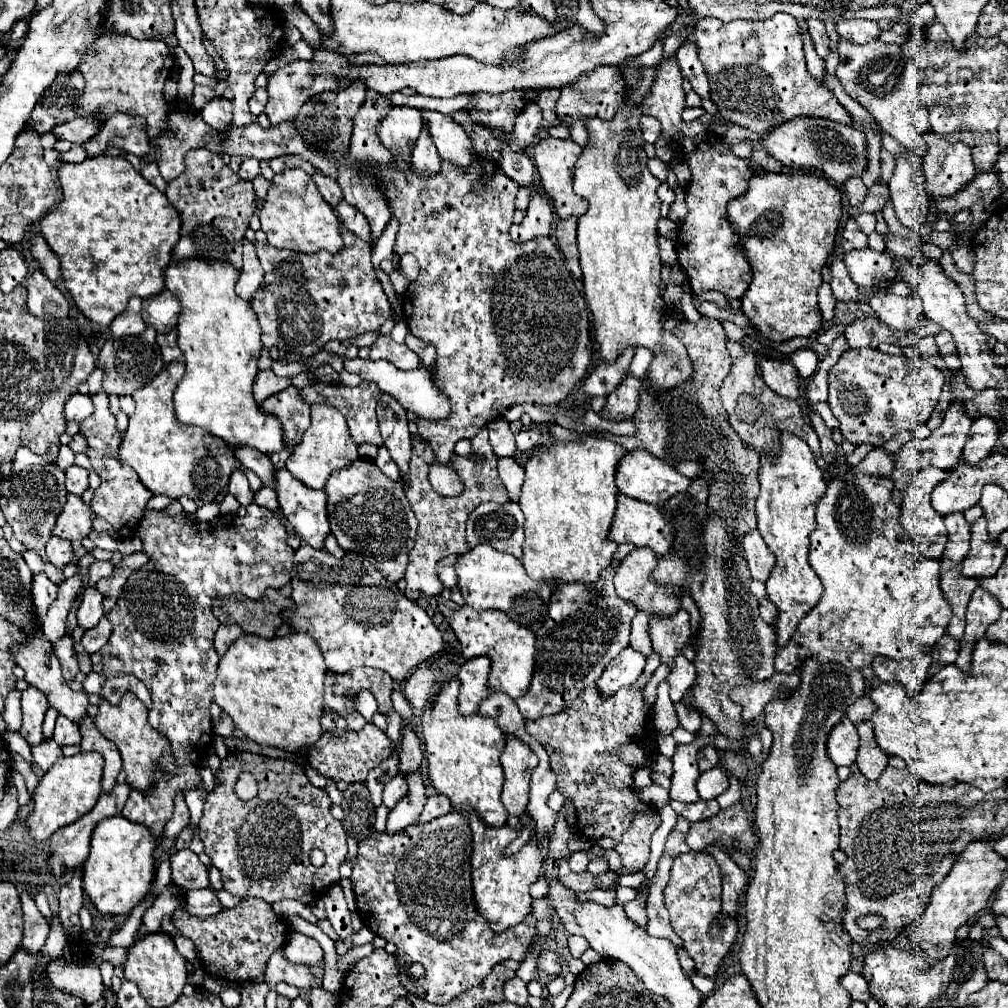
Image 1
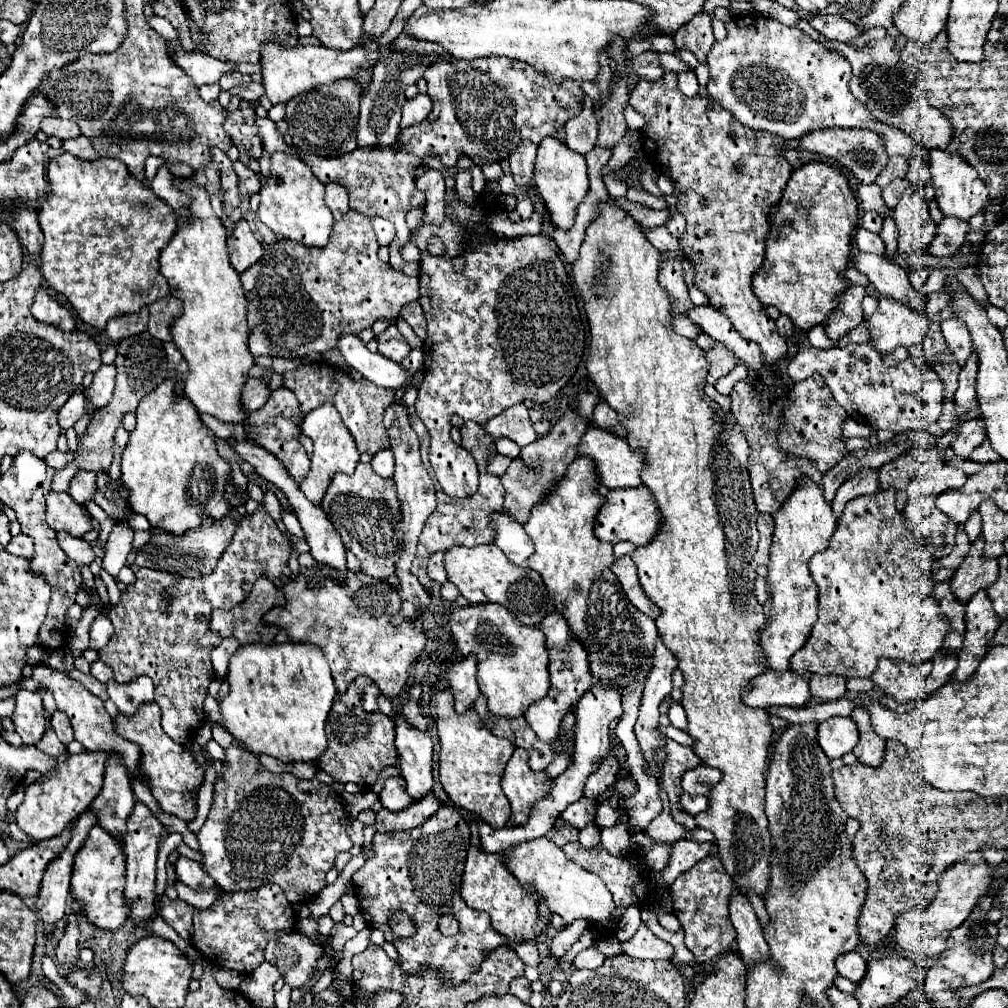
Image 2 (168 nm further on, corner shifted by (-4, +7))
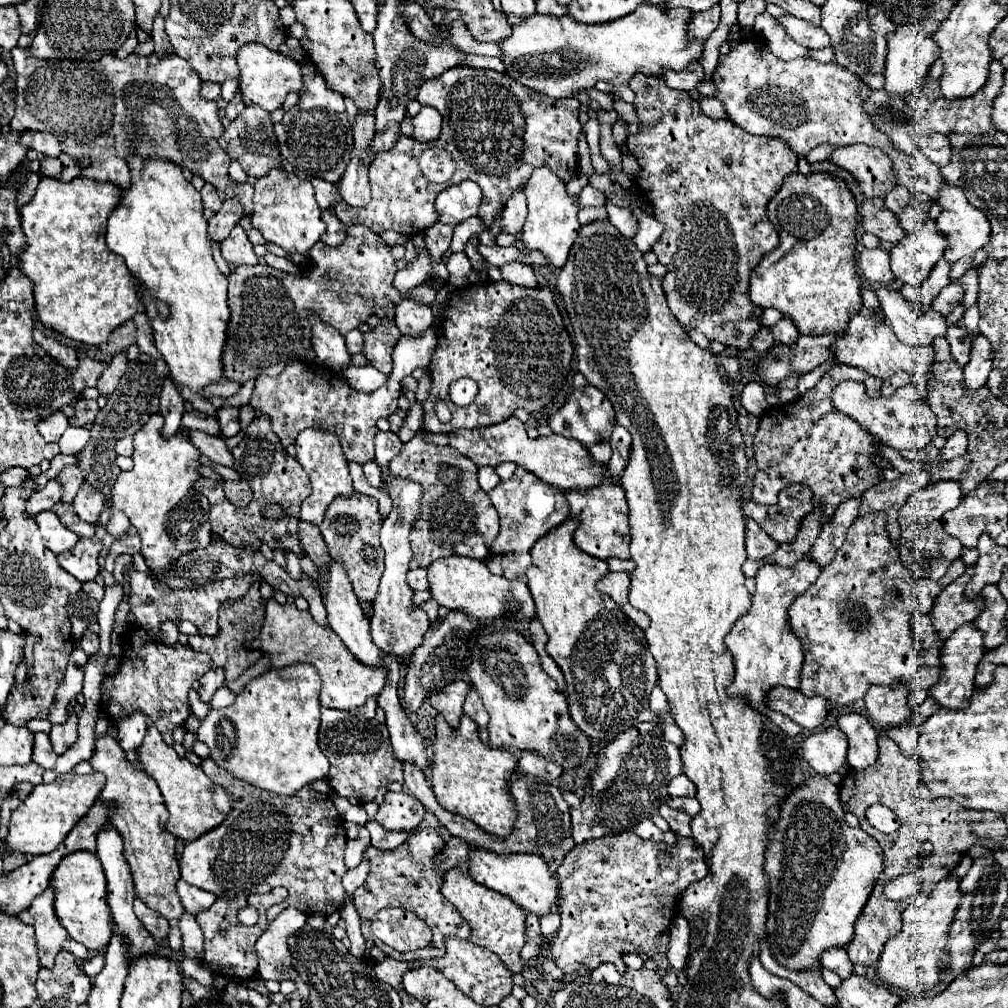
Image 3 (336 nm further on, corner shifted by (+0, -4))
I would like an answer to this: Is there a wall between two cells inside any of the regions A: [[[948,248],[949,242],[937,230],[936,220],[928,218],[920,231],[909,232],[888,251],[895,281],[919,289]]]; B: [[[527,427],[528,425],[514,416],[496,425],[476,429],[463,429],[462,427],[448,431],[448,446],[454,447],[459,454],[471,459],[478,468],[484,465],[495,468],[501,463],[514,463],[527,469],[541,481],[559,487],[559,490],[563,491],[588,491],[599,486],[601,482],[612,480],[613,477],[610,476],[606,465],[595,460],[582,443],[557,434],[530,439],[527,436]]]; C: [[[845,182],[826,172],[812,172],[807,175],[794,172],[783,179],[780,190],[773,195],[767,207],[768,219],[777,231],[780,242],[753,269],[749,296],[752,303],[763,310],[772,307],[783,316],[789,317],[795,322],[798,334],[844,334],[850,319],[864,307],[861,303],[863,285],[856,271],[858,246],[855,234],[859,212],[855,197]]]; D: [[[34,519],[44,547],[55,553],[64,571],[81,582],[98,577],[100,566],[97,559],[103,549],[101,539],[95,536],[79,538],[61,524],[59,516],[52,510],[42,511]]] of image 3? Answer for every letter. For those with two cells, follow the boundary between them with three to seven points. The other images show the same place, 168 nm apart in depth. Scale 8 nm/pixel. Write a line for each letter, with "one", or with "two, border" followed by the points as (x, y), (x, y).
A: one
B: one
C: one
D: two, border (79, 538), (71, 548), (60, 552), (56, 556)

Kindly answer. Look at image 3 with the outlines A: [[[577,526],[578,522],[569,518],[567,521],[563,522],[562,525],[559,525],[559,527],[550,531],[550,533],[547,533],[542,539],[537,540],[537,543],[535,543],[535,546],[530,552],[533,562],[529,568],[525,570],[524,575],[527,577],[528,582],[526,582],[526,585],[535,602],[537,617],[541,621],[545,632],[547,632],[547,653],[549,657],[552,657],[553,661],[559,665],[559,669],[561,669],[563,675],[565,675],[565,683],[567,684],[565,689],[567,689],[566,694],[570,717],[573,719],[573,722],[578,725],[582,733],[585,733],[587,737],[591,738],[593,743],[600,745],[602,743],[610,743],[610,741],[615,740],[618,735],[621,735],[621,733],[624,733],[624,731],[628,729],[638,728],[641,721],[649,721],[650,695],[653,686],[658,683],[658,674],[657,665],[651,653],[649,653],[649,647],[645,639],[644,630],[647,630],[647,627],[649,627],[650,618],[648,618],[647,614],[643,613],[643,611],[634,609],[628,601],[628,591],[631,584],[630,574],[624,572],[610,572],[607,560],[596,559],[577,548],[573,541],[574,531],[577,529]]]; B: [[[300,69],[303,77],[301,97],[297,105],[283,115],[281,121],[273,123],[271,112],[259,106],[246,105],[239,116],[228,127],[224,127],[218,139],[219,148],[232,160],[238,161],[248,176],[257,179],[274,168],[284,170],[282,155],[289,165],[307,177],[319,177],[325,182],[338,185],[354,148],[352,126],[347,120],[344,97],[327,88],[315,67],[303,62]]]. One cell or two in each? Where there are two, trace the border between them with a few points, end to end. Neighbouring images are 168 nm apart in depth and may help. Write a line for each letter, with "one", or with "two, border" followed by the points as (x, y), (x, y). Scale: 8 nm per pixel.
A: two, border (610, 573), (604, 575), (596, 583), (596, 588), (603, 594), (606, 594), (643, 630)
B: two, border (274, 123), (274, 135), (278, 140), (279, 152), (281, 154)

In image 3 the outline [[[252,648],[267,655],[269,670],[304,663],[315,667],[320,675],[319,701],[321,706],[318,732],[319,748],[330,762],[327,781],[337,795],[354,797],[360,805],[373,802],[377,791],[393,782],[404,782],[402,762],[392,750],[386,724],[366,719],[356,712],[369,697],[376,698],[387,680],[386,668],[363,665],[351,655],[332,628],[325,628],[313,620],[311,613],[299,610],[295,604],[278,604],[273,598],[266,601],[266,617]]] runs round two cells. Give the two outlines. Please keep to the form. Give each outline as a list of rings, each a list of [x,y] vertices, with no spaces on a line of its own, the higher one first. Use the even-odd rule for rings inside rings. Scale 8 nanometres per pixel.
[[[273,598],[266,601],[266,617],[256,640],[250,641],[252,648],[267,655],[269,670],[304,663],[315,667],[320,675],[319,701],[322,707],[356,711],[365,705],[369,697],[376,698],[387,680],[386,668],[363,665],[351,655],[343,641],[332,628],[325,628],[313,620],[311,613],[299,610],[295,604],[278,604]]]
[[[331,709],[320,710],[320,726],[318,732],[319,748],[330,762],[327,781],[337,795],[348,799],[354,797],[360,805],[373,802],[377,791],[393,782],[404,782],[402,762],[396,759],[392,750],[390,734],[386,724],[377,719],[366,719],[352,710]]]

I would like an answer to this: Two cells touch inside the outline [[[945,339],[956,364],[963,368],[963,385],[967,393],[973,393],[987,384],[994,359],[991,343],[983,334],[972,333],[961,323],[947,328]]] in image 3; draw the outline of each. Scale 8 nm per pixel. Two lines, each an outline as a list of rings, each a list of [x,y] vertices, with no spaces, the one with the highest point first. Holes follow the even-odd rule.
[[[961,323],[947,328],[945,339],[949,342],[950,351],[956,364],[966,367],[970,360],[972,338],[974,333],[961,326]]]
[[[975,333],[972,338],[969,363],[963,368],[963,385],[967,393],[973,393],[987,384],[993,359],[994,352],[990,341],[983,334]]]

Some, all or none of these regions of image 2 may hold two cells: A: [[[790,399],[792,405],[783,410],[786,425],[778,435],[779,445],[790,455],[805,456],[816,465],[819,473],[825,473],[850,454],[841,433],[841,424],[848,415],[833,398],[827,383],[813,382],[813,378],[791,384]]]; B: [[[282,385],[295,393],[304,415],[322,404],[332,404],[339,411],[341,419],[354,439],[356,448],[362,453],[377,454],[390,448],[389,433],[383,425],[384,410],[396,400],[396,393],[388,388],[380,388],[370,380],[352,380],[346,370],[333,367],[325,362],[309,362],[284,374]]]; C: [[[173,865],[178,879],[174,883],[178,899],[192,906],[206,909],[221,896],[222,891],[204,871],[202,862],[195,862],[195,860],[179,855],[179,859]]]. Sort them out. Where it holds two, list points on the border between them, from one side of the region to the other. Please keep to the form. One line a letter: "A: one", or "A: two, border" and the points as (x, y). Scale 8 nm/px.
A: one
B: one
C: two, border (178, 881), (180, 880), (196, 890), (215, 886)

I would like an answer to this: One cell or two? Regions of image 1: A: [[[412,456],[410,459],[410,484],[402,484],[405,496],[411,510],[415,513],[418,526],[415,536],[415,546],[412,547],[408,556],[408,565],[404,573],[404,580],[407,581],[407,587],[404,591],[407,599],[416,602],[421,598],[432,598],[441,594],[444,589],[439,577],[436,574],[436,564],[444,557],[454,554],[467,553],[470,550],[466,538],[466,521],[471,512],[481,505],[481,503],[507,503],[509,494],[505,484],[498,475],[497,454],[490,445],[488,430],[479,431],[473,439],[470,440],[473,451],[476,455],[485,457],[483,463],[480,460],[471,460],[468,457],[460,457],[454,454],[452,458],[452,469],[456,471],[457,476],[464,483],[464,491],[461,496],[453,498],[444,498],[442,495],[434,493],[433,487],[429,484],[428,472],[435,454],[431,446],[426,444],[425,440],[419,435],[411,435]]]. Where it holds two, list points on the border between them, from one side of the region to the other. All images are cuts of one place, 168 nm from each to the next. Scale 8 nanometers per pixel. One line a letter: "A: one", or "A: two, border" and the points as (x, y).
A: one

